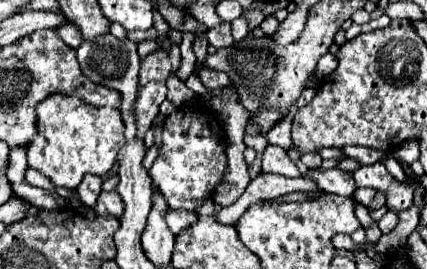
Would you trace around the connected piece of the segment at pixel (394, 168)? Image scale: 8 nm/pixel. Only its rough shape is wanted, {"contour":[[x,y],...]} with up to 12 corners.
{"contour":[[383,158],[389,174],[405,182],[405,172],[401,164],[393,158]]}

